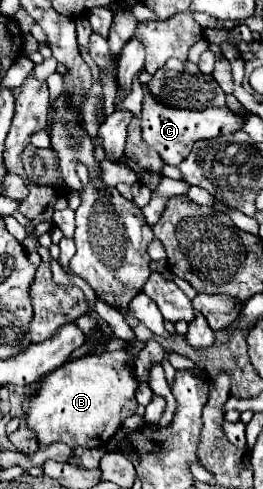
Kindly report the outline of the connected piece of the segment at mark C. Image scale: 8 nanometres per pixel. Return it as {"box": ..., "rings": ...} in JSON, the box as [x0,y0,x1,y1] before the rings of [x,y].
{"box":[141,85,243,165],"rings":[[[143,85],[143,111],[141,111],[141,127],[143,127],[143,141],[153,147],[161,159],[169,165],[179,165],[187,153],[191,153],[191,145],[201,139],[213,139],[219,135],[235,133],[243,127],[243,117],[235,115],[229,107],[223,109],[203,109],[203,111],[189,111],[189,109],[167,109],[167,105],[159,105],[147,87]]]}

